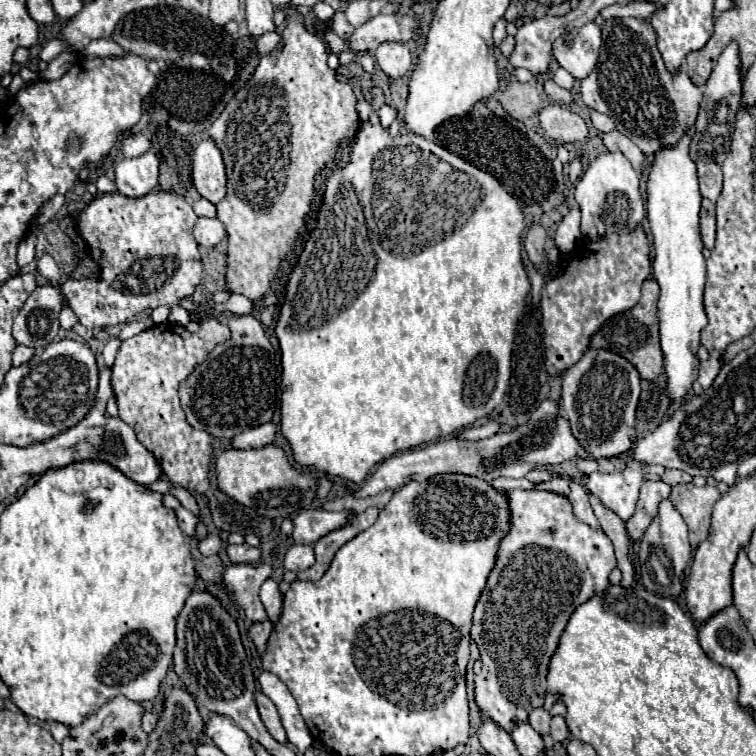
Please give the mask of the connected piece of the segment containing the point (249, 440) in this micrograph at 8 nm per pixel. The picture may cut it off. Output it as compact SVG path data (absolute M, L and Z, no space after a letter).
M264 423L264 425L250 429L250 431L236 435L232 439L232 447L234 449L260 449L260 447L274 443L274 437L276 437L276 425Z

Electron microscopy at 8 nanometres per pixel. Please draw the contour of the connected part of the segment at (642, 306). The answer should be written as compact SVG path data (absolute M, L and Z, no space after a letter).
M644 281L642 285L642 297L640 301L614 317L610 317L590 339L590 349L608 349L612 353L618 353L620 357L628 359L640 373L642 379L656 379L664 371L662 363L662 349L658 343L658 317L656 317L656 303L660 297L660 287L654 281Z

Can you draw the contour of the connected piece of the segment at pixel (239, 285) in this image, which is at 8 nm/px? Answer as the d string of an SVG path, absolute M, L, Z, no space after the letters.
M286 3L278 5L278 9L286 13L286 25L282 29L284 47L260 59L252 79L232 97L222 115L210 127L210 137L222 151L228 175L228 195L216 205L218 219L228 229L226 287L230 293L240 293L250 301L260 301L268 293L282 259L290 253L292 245L304 231L316 197L316 173L340 163L340 149L354 139L360 127L352 87L340 81L336 71L326 65L326 41L304 27L304 17L298 7Z

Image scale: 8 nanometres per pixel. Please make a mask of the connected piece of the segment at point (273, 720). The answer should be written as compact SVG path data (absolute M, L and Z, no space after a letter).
M256 691L256 697L258 697L258 711L260 711L260 717L264 721L264 725L268 727L270 735L278 741L278 743L286 743L286 731L280 723L280 715L274 707L274 703L262 693L262 691Z

